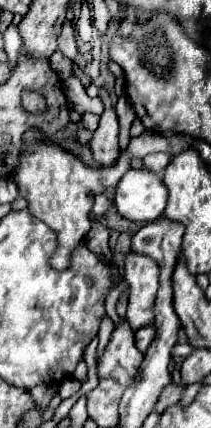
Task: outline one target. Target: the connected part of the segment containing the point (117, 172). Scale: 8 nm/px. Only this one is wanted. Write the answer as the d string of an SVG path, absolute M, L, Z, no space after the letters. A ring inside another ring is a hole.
M28 131L28 143L32 143L32 151L28 151L28 155L24 155L24 159L20 159L20 167L16 171L16 183L18 183L20 195L28 201L30 215L44 221L56 233L58 247L50 259L50 265L58 271L64 271L70 267L70 257L72 257L74 249L84 241L86 233L92 227L88 215L90 215L94 197L104 193L110 187L116 187L118 179L130 167L130 157L142 159L144 155L154 153L154 151L164 151L174 157L180 151L184 151L190 145L190 141L192 141L192 137L186 137L186 135L172 135L170 139L166 139L162 135L142 133L140 137L134 137L130 141L128 149L120 153L120 159L112 167L90 169L76 155L60 149L58 145L44 143L44 141L36 139L36 131Z

